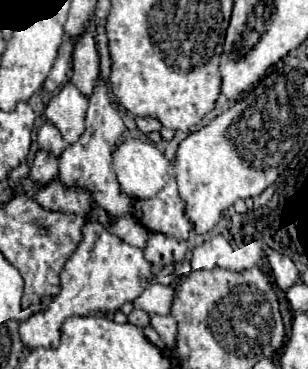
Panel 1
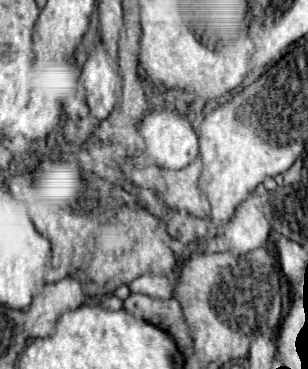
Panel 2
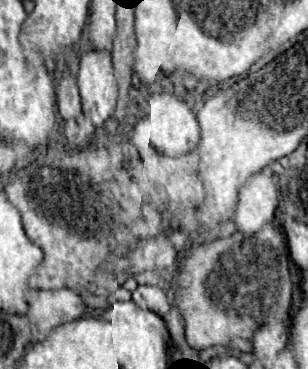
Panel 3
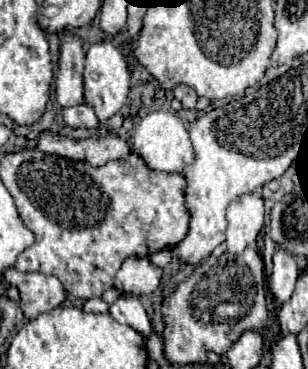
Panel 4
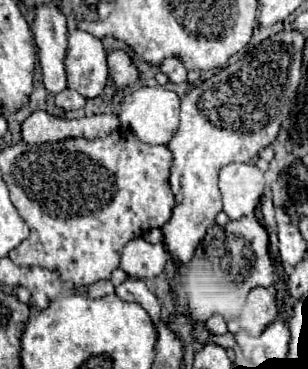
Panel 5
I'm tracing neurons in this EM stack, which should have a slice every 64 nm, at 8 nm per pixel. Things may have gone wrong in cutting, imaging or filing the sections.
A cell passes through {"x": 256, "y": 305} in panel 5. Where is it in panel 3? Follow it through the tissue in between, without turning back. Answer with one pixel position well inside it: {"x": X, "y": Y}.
{"x": 270, "y": 343}

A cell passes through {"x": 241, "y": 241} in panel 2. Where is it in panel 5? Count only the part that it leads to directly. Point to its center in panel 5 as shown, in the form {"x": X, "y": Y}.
{"x": 242, "y": 185}

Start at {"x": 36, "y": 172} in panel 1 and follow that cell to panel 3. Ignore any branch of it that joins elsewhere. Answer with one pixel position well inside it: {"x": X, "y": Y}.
{"x": 81, "y": 131}

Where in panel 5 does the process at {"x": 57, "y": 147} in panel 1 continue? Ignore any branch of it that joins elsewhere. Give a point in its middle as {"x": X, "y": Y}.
{"x": 50, "y": 36}

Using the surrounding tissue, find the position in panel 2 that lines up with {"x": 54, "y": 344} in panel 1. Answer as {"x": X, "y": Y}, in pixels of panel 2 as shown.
{"x": 52, "y": 336}

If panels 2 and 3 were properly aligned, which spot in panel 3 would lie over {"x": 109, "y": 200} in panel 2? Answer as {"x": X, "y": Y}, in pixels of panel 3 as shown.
{"x": 106, "y": 219}

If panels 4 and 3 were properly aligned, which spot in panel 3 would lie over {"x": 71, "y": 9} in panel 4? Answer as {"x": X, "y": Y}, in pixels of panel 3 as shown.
{"x": 61, "y": 20}

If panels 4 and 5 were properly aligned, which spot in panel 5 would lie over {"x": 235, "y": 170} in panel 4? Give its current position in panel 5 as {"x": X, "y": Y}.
{"x": 226, "y": 141}

